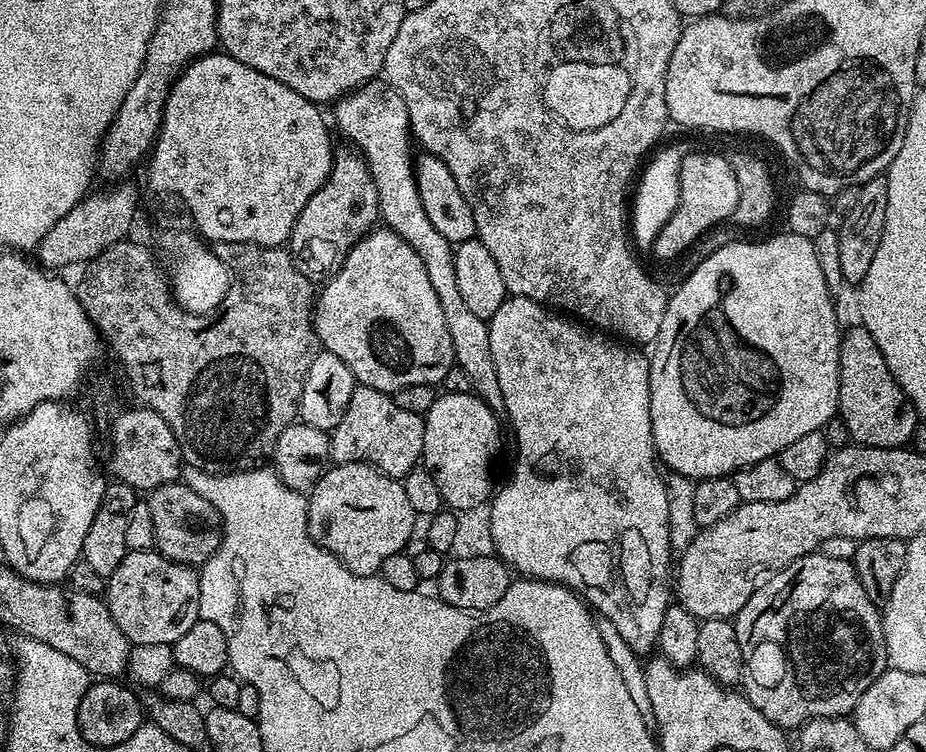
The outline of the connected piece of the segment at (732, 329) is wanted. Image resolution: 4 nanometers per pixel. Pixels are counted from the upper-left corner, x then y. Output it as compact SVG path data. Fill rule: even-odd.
M781 231L781 236L772 236L769 240L760 240L757 244L747 244L746 241L740 240L737 244L724 244L721 248L716 248L668 297L668 305L666 306L666 314L662 318L662 330L658 330L658 338L654 341L654 347L650 352L650 418L652 419L652 437L654 438L654 446L656 447L656 455L659 463L663 465L669 473L677 472L686 478L690 478L693 482L709 480L710 478L718 478L719 476L731 477L732 473L737 472L739 468L750 466L754 462L762 462L763 460L771 460L779 457L782 450L786 450L786 446L790 446L790 442L795 442L798 438L803 438L811 432L818 432L823 429L825 424L830 423L837 415L840 407L840 337L842 335L842 327L840 328L840 320L836 317L836 308L832 305L834 300L833 293L829 292L826 286L826 278L822 278L822 266L818 266L818 254L814 254L814 246L811 239L807 236L799 236L793 232Z

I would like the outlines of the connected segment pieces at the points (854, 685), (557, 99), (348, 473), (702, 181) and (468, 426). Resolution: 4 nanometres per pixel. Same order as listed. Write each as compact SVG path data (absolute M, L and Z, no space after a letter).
M815 551L790 562L786 570L750 594L750 602L742 606L734 623L746 673L743 691L770 723L785 730L799 730L814 718L855 713L858 698L889 667L881 609L866 594L851 559L828 558Z
M562 66L558 68L546 90L548 112L560 114L566 122L576 128L592 128L592 126L610 126L614 122L614 114L622 108L628 94L628 78L622 70L606 68L606 66Z
M333 463L320 475L316 485L307 493L308 498L308 536L320 548L337 556L350 570L359 576L375 576L379 573L382 562L390 554L398 554L409 546L408 539L416 528L418 517L416 511L406 499L406 490L397 477L386 473L371 464L337 464Z
M693 150L681 164L680 197L672 217L662 226L650 249L660 260L680 256L703 232L731 217L738 206L738 182L734 182L732 161L727 155Z
M444 392L437 395L434 406L430 406L430 410L423 415L424 417L424 455L422 457L422 467L430 474L430 478L434 478L434 482L438 486L438 494L442 494L445 505L452 510L461 510L460 508L476 508L479 504L487 505L490 497L494 492L494 484L492 488L492 459L496 456L496 451L500 448L500 424L497 413L492 411L487 402L481 400L479 396L472 392L463 392L462 394L454 394L453 392Z

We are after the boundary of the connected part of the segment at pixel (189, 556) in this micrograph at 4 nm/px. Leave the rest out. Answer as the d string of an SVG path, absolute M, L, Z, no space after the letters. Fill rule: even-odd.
M165 486L151 489L146 503L154 518L155 551L166 559L191 566L202 566L218 550L222 525L218 510L202 494L191 494L184 486ZM190 500L192 504L184 504Z

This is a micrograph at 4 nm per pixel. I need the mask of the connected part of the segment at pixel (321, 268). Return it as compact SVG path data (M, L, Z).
M351 146L337 147L332 169L322 182L318 194L302 206L298 222L290 237L292 260L306 279L323 282L337 272L353 246L377 227L380 220L378 186L368 169L364 156Z

